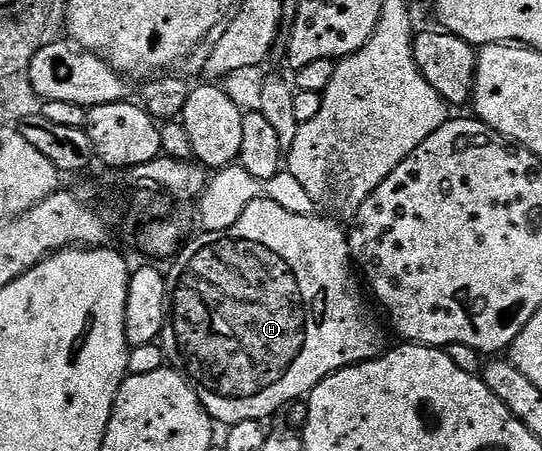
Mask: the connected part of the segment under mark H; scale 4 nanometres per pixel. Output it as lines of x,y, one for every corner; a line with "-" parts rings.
260,197
247,206
245,213
241,213
241,217
229,229
203,231
191,244
188,242
174,256
173,262
170,264
170,266
172,265
171,271
166,272
169,310
167,324
163,326
161,346
167,355
168,364
191,384
201,405
211,414
211,418
216,424
230,425
254,419
267,421
270,415
277,414
286,403
291,403
294,399
299,398
302,400
310,395
312,389
325,377
346,367
352,367
370,359
378,359
388,346
387,335
383,332
382,325
375,320
375,315
371,312
371,307
367,304
367,299
363,296
358,281
355,280
357,271
353,266
348,232
344,228
342,231
333,220
322,219
321,215
319,213
314,215
289,213
274,199

